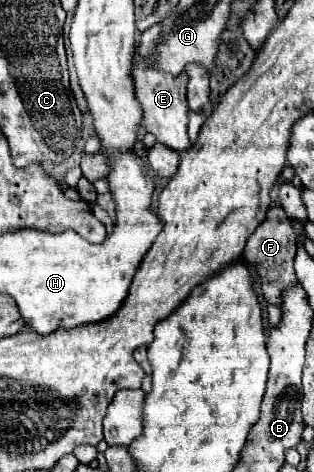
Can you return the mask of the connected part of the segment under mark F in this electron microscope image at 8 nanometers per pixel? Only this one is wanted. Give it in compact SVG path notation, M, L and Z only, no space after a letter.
M275 207L267 213L265 221L249 237L247 247L243 251L245 259L251 265L255 265L257 271L259 271L263 297L273 305L281 305L281 291L297 283L297 275L295 275L295 269L293 269L295 253L297 253L297 237L295 237L295 231L291 227L291 221L281 207Z

